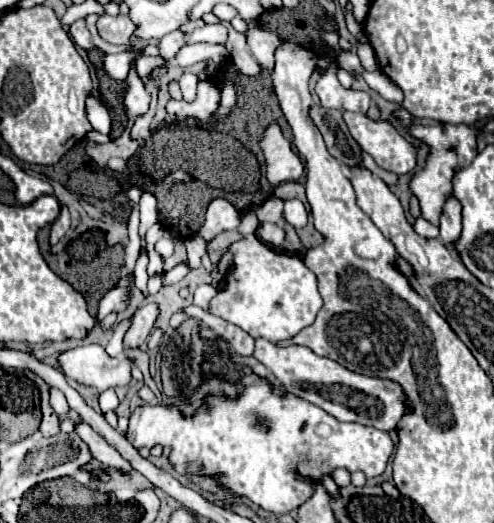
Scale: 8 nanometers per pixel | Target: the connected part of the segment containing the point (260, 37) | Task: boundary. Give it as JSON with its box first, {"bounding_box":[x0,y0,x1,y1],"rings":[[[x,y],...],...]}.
{"bounding_box":[245,20,279,70],"rings":[[[247,20],[245,38],[247,38],[251,54],[261,64],[261,68],[271,70],[271,64],[275,62],[273,52],[275,52],[275,44],[279,44],[279,36],[261,28],[257,20]]]}

